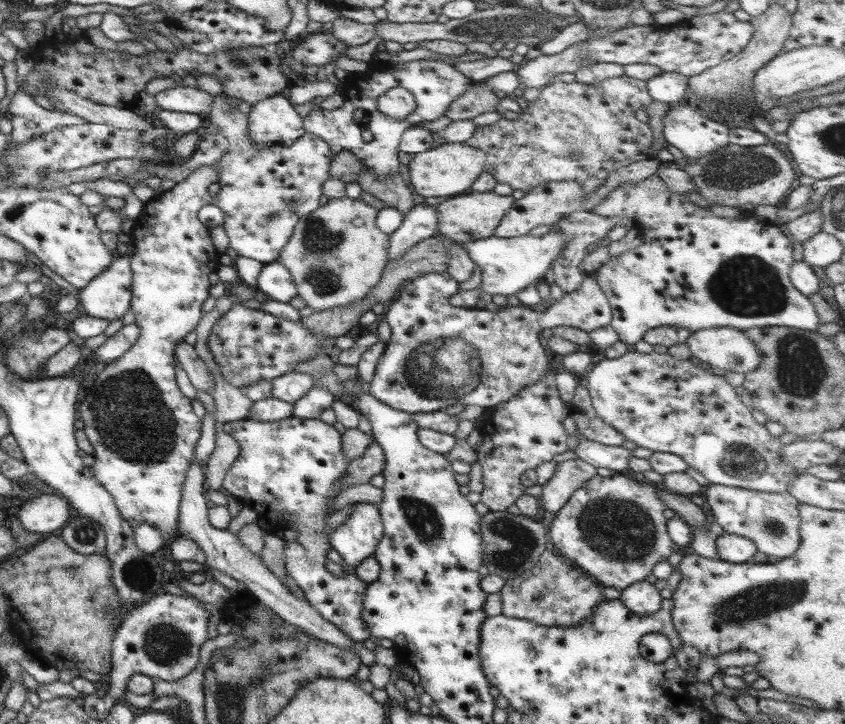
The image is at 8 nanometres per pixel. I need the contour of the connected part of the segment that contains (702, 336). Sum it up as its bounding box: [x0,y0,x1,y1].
[684,327,761,375]

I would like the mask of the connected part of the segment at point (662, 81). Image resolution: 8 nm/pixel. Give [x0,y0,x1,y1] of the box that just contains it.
[645,72,688,105]

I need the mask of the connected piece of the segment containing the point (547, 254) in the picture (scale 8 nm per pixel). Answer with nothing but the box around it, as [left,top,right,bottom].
[462,228,566,296]

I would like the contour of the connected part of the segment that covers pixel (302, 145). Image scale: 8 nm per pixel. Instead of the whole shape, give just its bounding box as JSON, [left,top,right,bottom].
[38,92,334,264]

